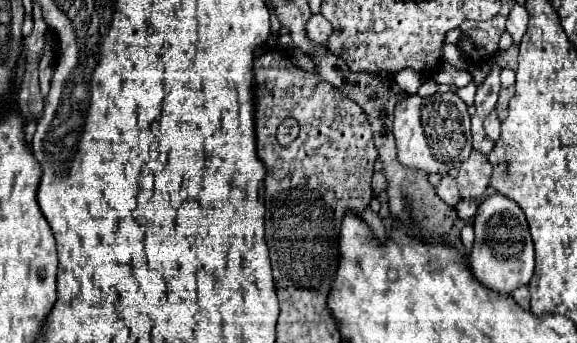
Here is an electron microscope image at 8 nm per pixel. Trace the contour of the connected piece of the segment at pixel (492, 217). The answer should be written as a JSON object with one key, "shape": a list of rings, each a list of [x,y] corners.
{"shape":[[[500,193],[482,201],[474,217],[474,231],[476,239],[468,265],[478,283],[502,295],[510,295],[514,289],[530,283],[534,273],[534,245],[524,211],[514,201]]]}

